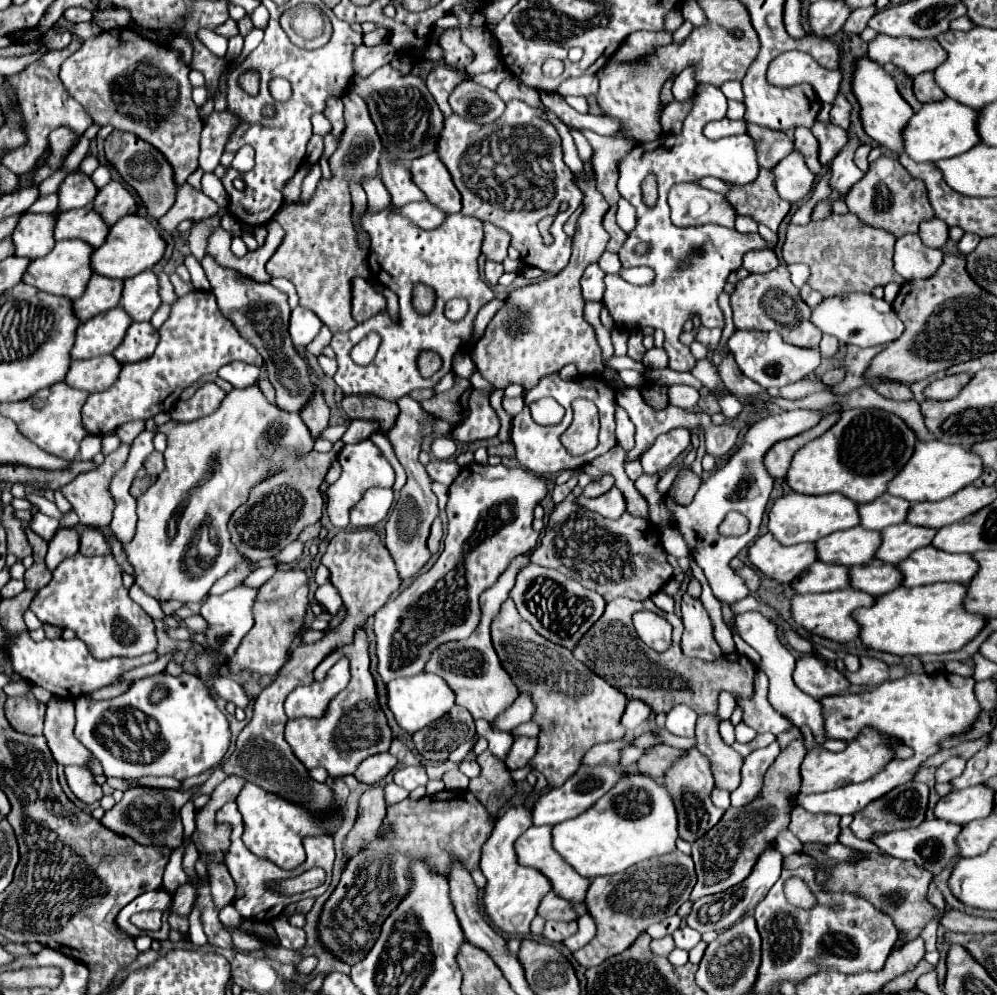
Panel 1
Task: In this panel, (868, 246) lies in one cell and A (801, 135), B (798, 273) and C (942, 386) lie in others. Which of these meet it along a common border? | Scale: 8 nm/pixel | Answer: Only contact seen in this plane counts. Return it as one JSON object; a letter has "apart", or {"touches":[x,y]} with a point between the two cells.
{"A":"apart","B":{"touches":[805,264]},"C":"apart"}

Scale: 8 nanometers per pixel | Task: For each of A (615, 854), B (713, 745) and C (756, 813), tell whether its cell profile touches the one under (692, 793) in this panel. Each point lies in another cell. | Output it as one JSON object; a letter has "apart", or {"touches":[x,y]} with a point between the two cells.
{"A":{"touches":[673,804]},"B":{"touches":[709,765]},"C":{"touches":[710,828]}}

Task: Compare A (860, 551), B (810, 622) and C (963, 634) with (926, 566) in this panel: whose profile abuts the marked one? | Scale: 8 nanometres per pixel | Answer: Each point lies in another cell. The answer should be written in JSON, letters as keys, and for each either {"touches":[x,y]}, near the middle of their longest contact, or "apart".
{"A":"apart","B":"apart","C":{"touches":[933,583]}}

